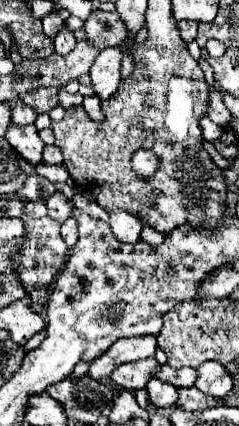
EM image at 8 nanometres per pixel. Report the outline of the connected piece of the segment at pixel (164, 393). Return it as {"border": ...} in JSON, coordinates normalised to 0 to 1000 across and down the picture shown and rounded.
{"border":[[[640,887],[640,892],[615,901],[615,925],[623,925],[632,944],[640,944],[649,953],[674,953],[674,958],[715,953],[715,948],[741,944],[741,911],[732,911],[724,901],[699,901],[699,897],[657,892],[657,887]]]}

